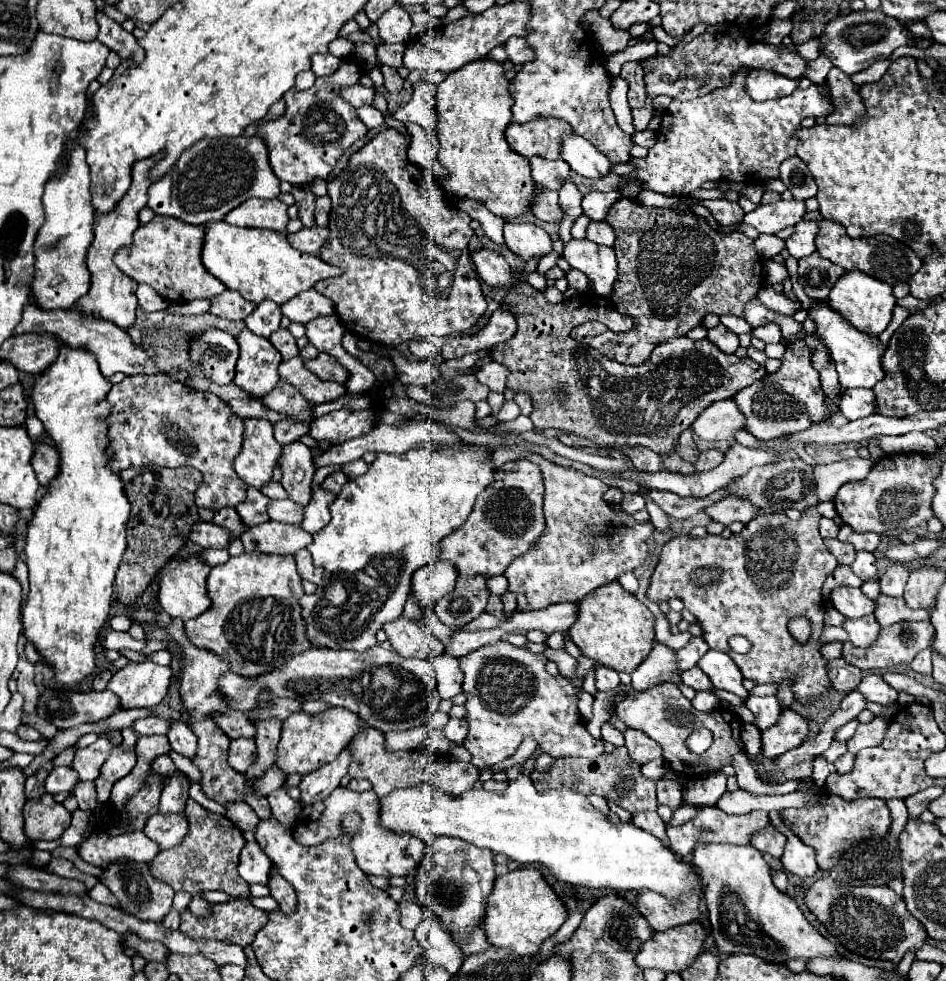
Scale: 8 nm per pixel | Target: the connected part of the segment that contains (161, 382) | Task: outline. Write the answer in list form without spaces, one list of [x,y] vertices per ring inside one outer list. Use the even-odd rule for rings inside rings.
[[[124,378],[120,384],[112,386],[112,390],[110,390],[110,394],[108,394],[108,402],[114,404],[112,414],[110,414],[110,418],[108,418],[108,436],[110,436],[110,440],[112,440],[112,452],[114,452],[112,466],[114,466],[116,472],[126,470],[126,468],[130,468],[130,466],[164,466],[164,468],[192,466],[192,468],[200,470],[202,476],[204,476],[202,484],[200,484],[198,490],[196,490],[196,506],[198,506],[198,508],[208,508],[208,510],[214,510],[214,512],[216,512],[216,510],[220,510],[220,508],[236,506],[238,502],[242,502],[248,486],[246,486],[244,482],[240,482],[240,478],[234,474],[232,464],[234,464],[234,458],[238,456],[238,450],[242,448],[242,430],[244,430],[244,424],[242,424],[242,420],[232,412],[232,408],[230,408],[224,400],[220,400],[218,396],[214,396],[214,394],[210,394],[210,392],[204,394],[204,392],[194,392],[194,390],[182,390],[182,386],[178,386],[178,382],[172,382],[172,384],[170,384],[168,378]]]

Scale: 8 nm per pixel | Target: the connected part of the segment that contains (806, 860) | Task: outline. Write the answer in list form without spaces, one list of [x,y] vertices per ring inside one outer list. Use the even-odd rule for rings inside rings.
[[[773,810],[769,812],[769,818],[773,826],[787,838],[784,854],[780,858],[784,870],[790,872],[790,874],[796,874],[800,878],[814,876],[818,872],[814,850],[810,846],[806,846],[800,838],[794,838],[792,831],[782,822],[779,811]]]

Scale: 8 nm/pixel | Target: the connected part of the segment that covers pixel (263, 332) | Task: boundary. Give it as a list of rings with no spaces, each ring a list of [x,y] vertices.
[[[264,300],[262,304],[256,306],[256,310],[244,320],[246,328],[252,330],[258,336],[268,338],[272,332],[276,332],[280,328],[280,320],[282,320],[282,312],[280,306],[276,302]]]

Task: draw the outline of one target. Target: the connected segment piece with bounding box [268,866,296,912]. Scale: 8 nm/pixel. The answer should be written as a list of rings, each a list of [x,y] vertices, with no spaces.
[[[272,866],[268,888],[270,888],[270,896],[278,902],[278,906],[280,906],[282,910],[286,910],[286,912],[294,910],[294,906],[296,906],[296,892],[294,892],[294,888],[280,876],[280,872],[278,872],[276,866]]]

